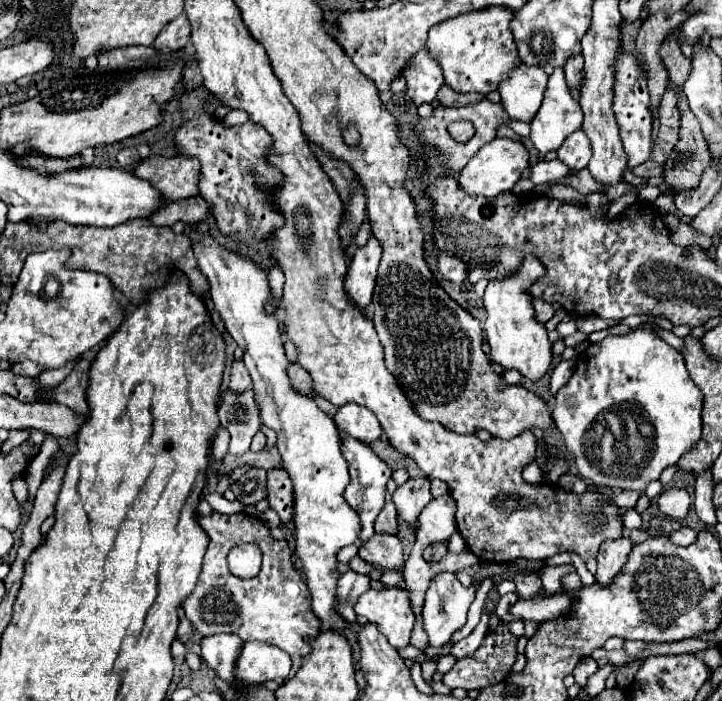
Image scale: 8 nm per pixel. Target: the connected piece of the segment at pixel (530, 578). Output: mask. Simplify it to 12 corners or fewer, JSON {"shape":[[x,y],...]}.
{"shape":[[536,572],[516,574],[514,584],[522,598],[532,598],[540,588]]}

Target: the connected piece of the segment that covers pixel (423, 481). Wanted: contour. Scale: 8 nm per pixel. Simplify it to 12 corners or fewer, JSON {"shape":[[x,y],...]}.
{"shape":[[408,478],[392,496],[398,516],[416,530],[432,502],[428,478]]}

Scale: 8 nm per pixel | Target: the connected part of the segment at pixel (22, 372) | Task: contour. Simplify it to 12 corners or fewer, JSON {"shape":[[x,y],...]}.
{"shape":[[16,362],[10,372],[18,376],[38,376],[42,370],[34,362]]}

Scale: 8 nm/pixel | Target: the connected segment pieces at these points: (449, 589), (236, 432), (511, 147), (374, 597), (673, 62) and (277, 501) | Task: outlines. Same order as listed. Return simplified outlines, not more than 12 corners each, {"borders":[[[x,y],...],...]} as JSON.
{"borders":[[[436,574],[422,608],[434,648],[466,624],[476,590]],[[226,392],[220,424],[230,432],[230,454],[250,450],[260,430],[254,392]],[[496,138],[462,168],[468,194],[512,190],[530,164],[524,144]],[[368,590],[354,610],[406,648],[416,616],[408,590]],[[676,40],[660,48],[670,74],[670,86],[682,86],[692,72],[692,64]],[[268,470],[268,504],[284,524],[292,520],[292,480]]]}

